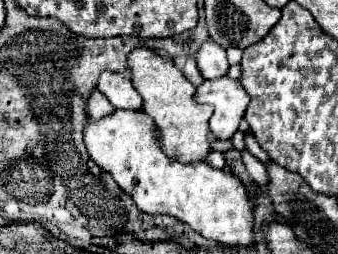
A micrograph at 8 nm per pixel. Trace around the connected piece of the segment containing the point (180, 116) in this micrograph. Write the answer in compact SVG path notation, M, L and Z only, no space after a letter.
M137 47L127 57L131 83L143 99L143 111L153 119L157 127L159 147L165 155L177 159L179 163L203 161L211 151L207 119L211 117L211 107L197 105L193 101L195 87L185 79L185 75L173 65L171 59L157 55L149 47Z

